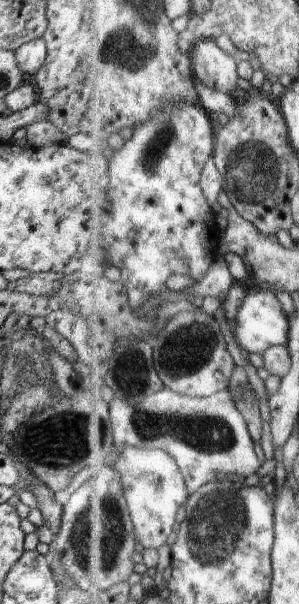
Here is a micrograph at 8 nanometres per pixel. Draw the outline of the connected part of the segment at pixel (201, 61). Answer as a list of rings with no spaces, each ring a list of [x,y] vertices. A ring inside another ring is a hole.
[[[215,39],[201,41],[192,55],[194,70],[204,84],[230,94],[240,88],[239,58],[222,50]]]

